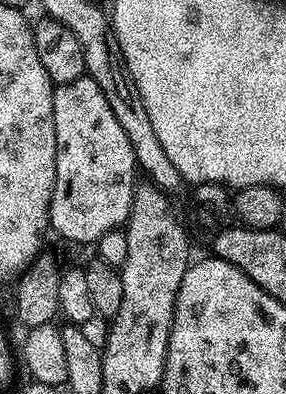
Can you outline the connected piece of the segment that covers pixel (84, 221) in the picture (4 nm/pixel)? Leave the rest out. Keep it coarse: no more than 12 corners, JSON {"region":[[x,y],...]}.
{"region":[[102,86],[53,87],[48,223],[95,245],[127,225],[136,155]]}

